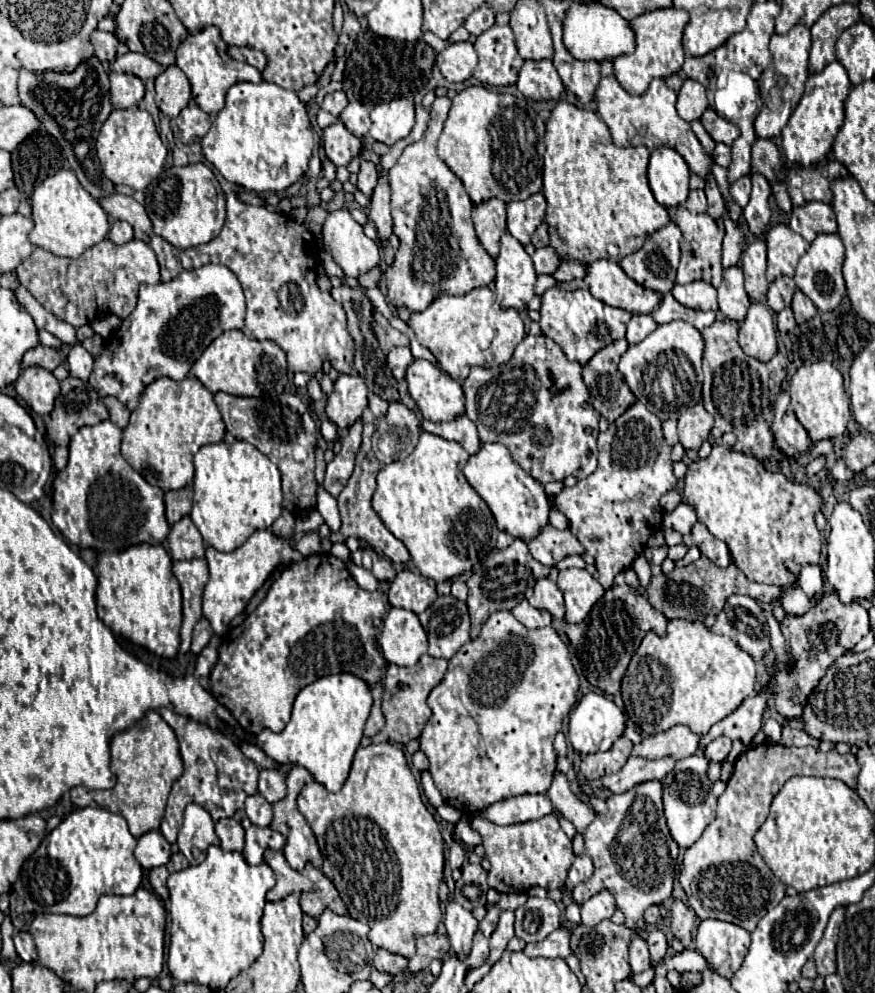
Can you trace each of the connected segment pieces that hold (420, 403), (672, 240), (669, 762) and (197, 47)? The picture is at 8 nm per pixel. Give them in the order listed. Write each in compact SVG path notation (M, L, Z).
M413 359L409 363L409 367L407 367L405 379L407 379L409 395L413 397L413 401L421 409L423 419L429 419L429 421L451 421L457 413L465 411L465 397L463 397L461 385L455 379L451 379L447 373L443 373L437 365L429 363L425 359Z
M671 221L665 227L657 229L651 237L647 237L647 241L641 249L625 255L619 265L639 285L659 291L659 293L667 293L675 285L675 271L679 265L679 241L681 241L681 229Z
M629 757L627 763L611 775L601 777L603 787L611 789L613 793L625 793L625 789L631 789L633 785L639 785L641 781L651 779L663 779L667 773L673 771L677 759L675 757L661 757L661 759L645 759L645 757Z
M209 26L195 35L189 35L176 50L175 63L191 81L193 99L209 115L215 115L223 109L225 93L231 85L235 85L239 81L251 81L251 83L261 81L261 73L251 65L245 65L241 61L233 61L227 54L227 47L219 29L215 26Z

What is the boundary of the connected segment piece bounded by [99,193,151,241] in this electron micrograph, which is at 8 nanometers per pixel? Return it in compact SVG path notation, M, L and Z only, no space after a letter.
M107 195L99 199L99 205L105 209L105 213L109 213L115 219L125 219L129 225L133 225L135 231L135 239L141 241L149 241L149 233L151 233L151 221L145 213L145 207L141 203L137 203L133 197L123 197L123 195Z

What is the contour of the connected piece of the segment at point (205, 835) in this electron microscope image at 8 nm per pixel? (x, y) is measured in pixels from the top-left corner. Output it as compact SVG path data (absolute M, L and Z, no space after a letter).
M189 803L183 815L183 825L179 829L179 839L177 845L181 853L189 859L191 865L197 865L201 862L195 862L193 859L194 850L205 852L209 845L219 845L219 837L215 833L215 823L212 817L201 805Z

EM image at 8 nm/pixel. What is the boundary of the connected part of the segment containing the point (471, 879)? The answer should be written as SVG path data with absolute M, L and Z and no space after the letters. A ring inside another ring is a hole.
M463 863L463 867L461 867L461 873L463 873L463 877L461 877L461 881L459 881L459 887L465 887L465 885L471 885L471 883L475 883L475 885L479 885L481 887L481 891L483 893L487 893L487 873L483 871L483 867L481 865L471 865L471 863Z

